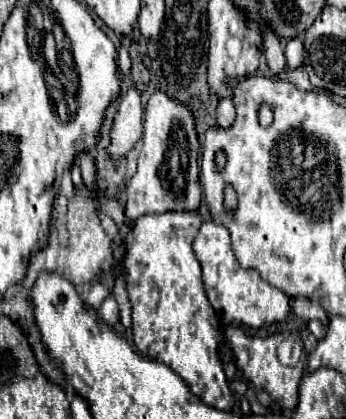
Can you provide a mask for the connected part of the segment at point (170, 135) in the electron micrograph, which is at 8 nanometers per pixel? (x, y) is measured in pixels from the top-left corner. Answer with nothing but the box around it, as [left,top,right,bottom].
[126,89,202,223]

